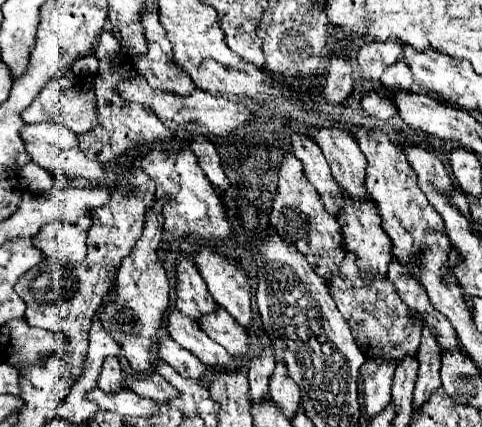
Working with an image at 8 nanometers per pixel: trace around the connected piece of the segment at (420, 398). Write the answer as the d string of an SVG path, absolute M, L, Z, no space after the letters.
M424 327L422 331L422 343L418 349L418 381L414 387L414 411L428 401L428 395L432 395L442 383L440 383L440 345L436 343L434 335Z

